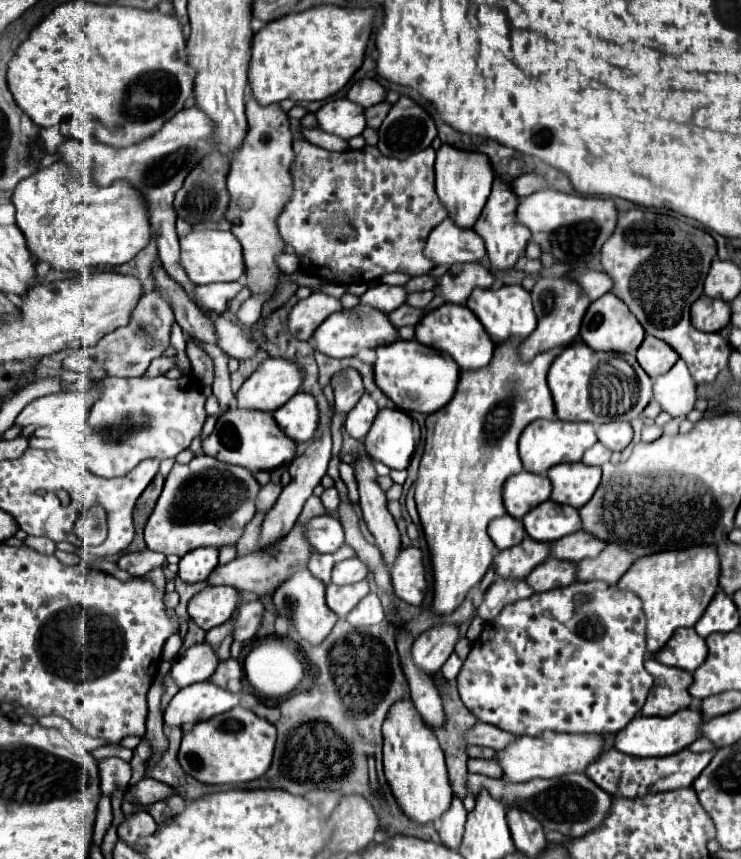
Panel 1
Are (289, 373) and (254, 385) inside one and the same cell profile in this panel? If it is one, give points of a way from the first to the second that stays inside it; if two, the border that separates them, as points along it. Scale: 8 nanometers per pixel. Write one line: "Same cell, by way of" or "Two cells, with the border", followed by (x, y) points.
Same cell, by way of (253, 381)

